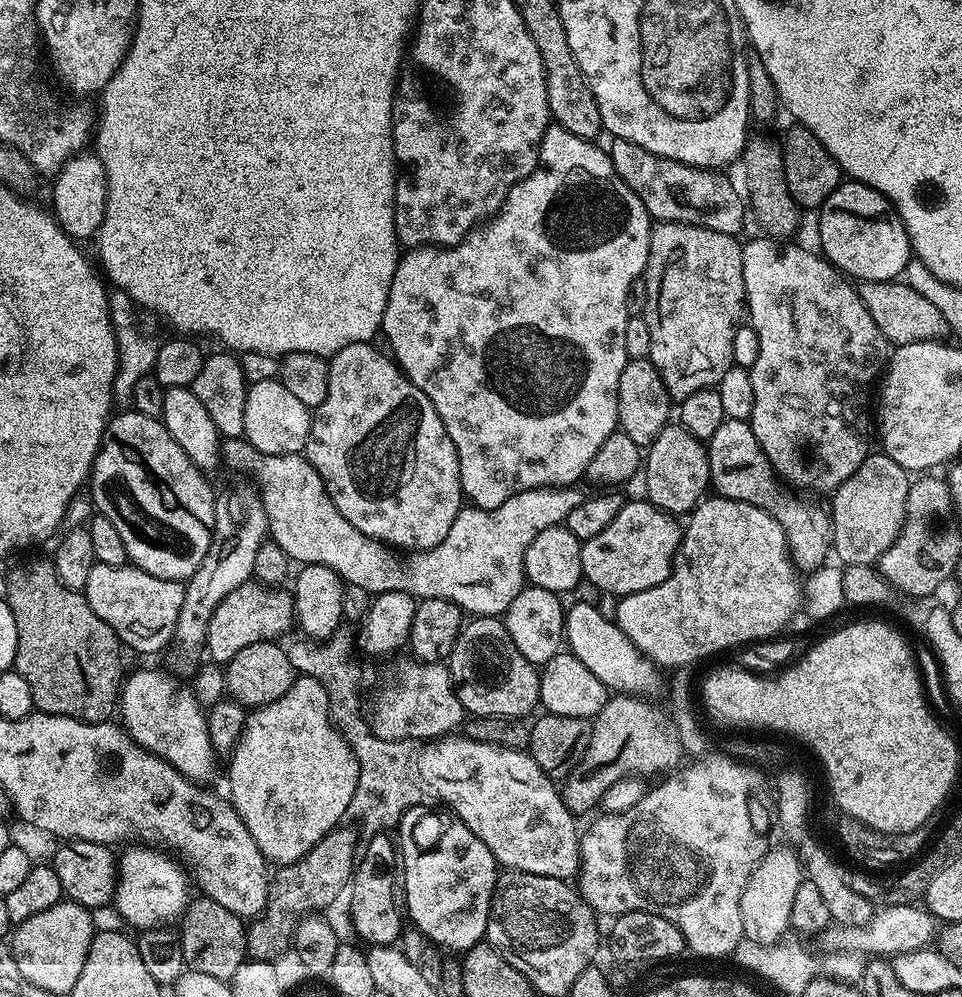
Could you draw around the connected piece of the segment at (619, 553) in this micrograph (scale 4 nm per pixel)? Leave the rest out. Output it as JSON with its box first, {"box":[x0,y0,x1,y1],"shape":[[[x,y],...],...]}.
{"box":[581,499,682,597],"shape":[[[629,499],[602,534],[594,534],[594,538],[581,543],[583,579],[589,580],[601,593],[616,597],[650,590],[666,582],[682,539],[682,528],[676,525],[676,520],[675,515],[655,508],[647,499]]]}

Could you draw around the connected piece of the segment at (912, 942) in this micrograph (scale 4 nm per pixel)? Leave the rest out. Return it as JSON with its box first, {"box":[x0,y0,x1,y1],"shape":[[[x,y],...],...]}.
{"box":[819,904,938,958],"shape":[[[893,904],[873,911],[872,917],[861,928],[843,928],[841,926],[828,926],[819,933],[824,943],[825,953],[836,954],[841,950],[851,950],[856,954],[872,952],[876,958],[899,958],[905,952],[919,952],[933,943],[938,932],[938,924],[931,912],[923,906],[916,904]]]}

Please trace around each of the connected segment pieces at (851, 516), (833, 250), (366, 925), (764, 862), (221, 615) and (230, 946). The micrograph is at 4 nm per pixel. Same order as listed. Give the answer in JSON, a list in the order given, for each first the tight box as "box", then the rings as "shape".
[{"box":[831,454,910,565],"shape":[[[869,454],[862,466],[831,493],[832,548],[841,565],[875,565],[880,555],[895,542],[904,525],[909,483],[910,473],[898,466],[894,458]]]},{"box":[818,179,913,281],"shape":[[[845,179],[818,209],[820,248],[833,268],[857,281],[896,280],[913,259],[912,244],[891,202],[878,190]]]},{"box":[348,834,402,946],"shape":[[[388,834],[373,835],[372,841],[368,844],[368,849],[363,849],[358,863],[353,871],[350,881],[350,893],[352,901],[348,908],[352,911],[352,928],[365,940],[363,943],[368,946],[392,946],[401,939],[400,916],[402,920],[402,908],[398,903],[398,852],[394,847],[394,840]]]},{"box":[740,847,805,944],"shape":[[[769,847],[767,854],[756,861],[754,874],[750,874],[750,882],[746,882],[746,890],[742,890],[740,913],[742,914],[742,930],[744,940],[750,944],[775,944],[783,941],[784,931],[790,928],[790,910],[794,906],[794,893],[805,880],[804,869],[796,849]]]},{"box":[204,582,296,666],"shape":[[[249,582],[238,586],[238,590],[230,590],[230,594],[226,594],[222,602],[218,602],[214,618],[210,618],[210,626],[204,639],[207,659],[213,664],[226,666],[234,658],[234,654],[238,654],[238,650],[243,650],[245,646],[254,646],[254,642],[263,640],[279,641],[279,636],[288,627],[293,627],[295,614],[296,606],[292,603],[291,591],[283,587]]]},{"box":[178,894,248,981],"shape":[[[200,894],[189,899],[188,907],[182,913],[180,937],[178,943],[184,955],[185,965],[198,974],[210,974],[210,978],[231,981],[232,975],[242,966],[248,951],[248,934],[246,924],[235,916],[226,906],[218,906],[206,895]]]}]

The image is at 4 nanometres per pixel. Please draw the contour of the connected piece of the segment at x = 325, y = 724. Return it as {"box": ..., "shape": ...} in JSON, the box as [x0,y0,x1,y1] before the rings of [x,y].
{"box":[227,675,359,866],"shape":[[[297,675],[295,682],[290,686],[290,690],[286,690],[286,694],[282,694],[282,698],[278,698],[269,704],[264,704],[260,708],[251,709],[248,712],[248,721],[245,722],[244,729],[240,735],[240,741],[238,741],[236,749],[232,752],[230,763],[232,765],[228,768],[229,793],[227,792],[227,795],[230,797],[230,803],[236,809],[236,813],[242,818],[246,830],[250,830],[250,838],[254,838],[254,842],[258,842],[258,850],[262,850],[265,860],[273,865],[283,866],[285,864],[292,864],[296,860],[301,860],[326,833],[331,832],[333,828],[343,821],[340,819],[344,815],[349,815],[355,786],[358,784],[359,764],[343,733],[333,723],[332,711],[328,709],[326,687],[313,677]]]}

